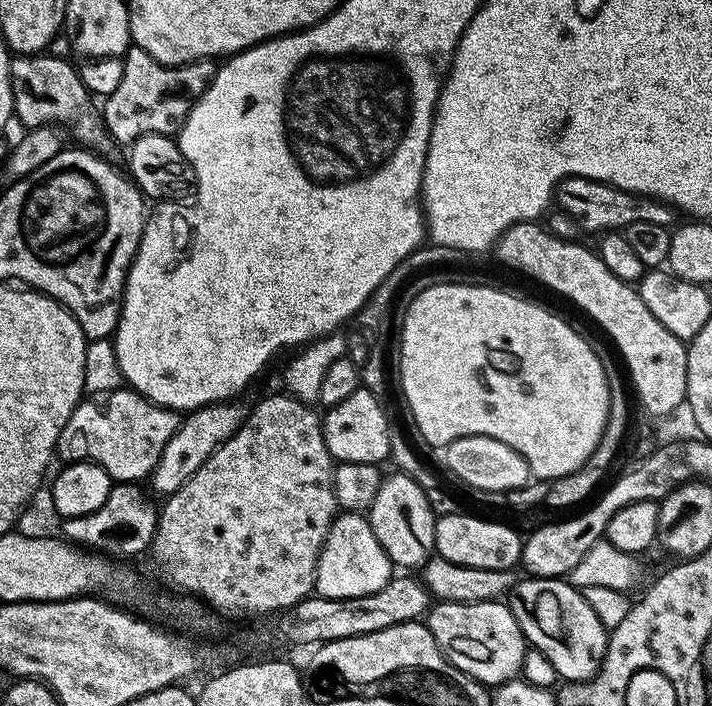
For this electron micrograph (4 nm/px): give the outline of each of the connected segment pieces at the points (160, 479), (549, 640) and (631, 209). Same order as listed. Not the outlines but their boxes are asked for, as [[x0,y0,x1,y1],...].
[[150,402,246,496],[511,578,610,682],[554,176,673,234]]

